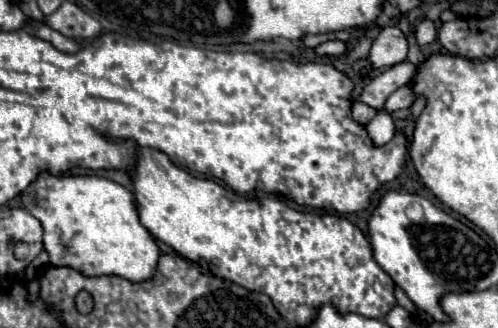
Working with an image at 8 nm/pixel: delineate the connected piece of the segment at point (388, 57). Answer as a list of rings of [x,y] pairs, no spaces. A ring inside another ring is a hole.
[[[384,27],[370,47],[370,63],[374,67],[392,67],[406,59],[408,43],[398,27]]]

